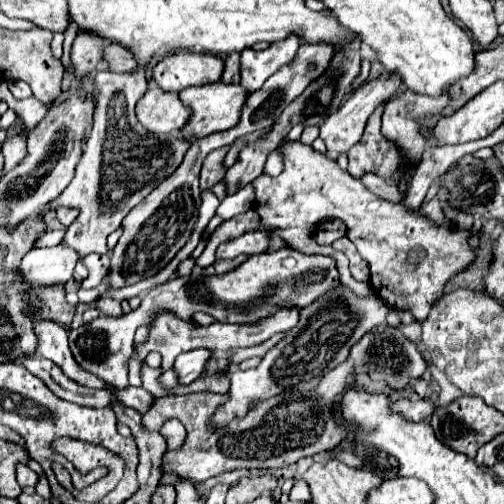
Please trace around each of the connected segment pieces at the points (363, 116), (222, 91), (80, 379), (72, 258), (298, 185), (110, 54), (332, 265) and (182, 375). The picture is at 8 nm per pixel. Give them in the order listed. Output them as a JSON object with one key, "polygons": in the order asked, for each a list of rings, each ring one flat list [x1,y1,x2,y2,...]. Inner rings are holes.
{"polygons":[[[390,75,388,79,372,79,370,83,362,85,338,111,334,111,322,125,320,125,320,137,324,139,326,143,326,149,328,149,328,155,334,155,338,157,340,153,346,153,350,147,354,147,354,143,362,137,364,129,366,129,366,119,372,115,374,107,378,107,380,103,388,101,394,91,398,89,400,85,400,77,398,75]],[[222,81,206,83,200,87,188,87,178,95,180,95,180,101,192,111,192,115,188,117,188,123,178,131,180,137,184,139,196,139,196,137,204,137,204,135,234,127,238,123,240,109,246,101,246,91,240,85,224,85]],[[40,321,40,323,36,323,34,333,38,337,38,347,36,347,38,357,46,357,46,359,54,361,64,371,64,375,68,375,70,379,74,379,80,385,94,387,94,389,106,387,106,383,102,379,80,369,80,365,72,357,72,351,68,345,68,331,64,327,60,327,58,323,52,323,52,321]],[[56,245,28,251,18,265,18,281,24,285,60,285,72,277,78,263,76,251]],[[284,141,280,143,278,149,284,157,284,171,278,177,270,177,262,173,260,177,252,181,252,187,256,189,254,211,260,215,262,225,272,227,274,231,292,229,292,227,310,229,316,223,322,223,328,219,342,219,348,227,346,237,356,245,362,259,370,265,372,289,378,295,384,293,392,297,388,299,390,309,410,311,416,317,416,321,422,323,428,317,432,303,436,303,440,293,444,293,444,283,454,273,462,271,476,259,474,249,468,245,468,237,470,237,468,231,458,231,454,227,448,229,446,225,438,227,426,217,422,217,420,213,406,209,402,203,390,203,374,195,360,183,360,179,354,179,348,171,342,171,334,159,326,157,324,153,318,153,312,145,304,145,302,141]],[[112,43,112,45,104,47,104,51,102,51,102,65,106,65,112,71,120,71,120,73,136,69,136,61,132,59,130,51,126,51,118,43]],[[278,249,270,253,252,255,248,257,246,263,224,275,212,275,212,277,188,275,170,279,166,285,164,283,160,285,160,293,154,287,154,291,150,291,150,297,144,299,142,307,148,307,152,315,152,311,158,311,156,309,158,299,168,297,190,299,200,301,200,311,214,315,216,321,254,323,266,315,272,315,278,307,290,307,290,305,308,307,316,299,320,299,320,295,336,289,338,285,340,285,340,273,336,267,336,259,328,255,304,255,294,249]],[[192,349,188,353,182,353,176,357,174,361,174,373,178,377,180,385,188,385,194,379,198,379,198,375,204,369,204,363,212,357,212,351,208,349]]]}

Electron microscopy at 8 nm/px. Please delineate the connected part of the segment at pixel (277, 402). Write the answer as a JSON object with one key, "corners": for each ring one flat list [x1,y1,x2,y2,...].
{"corners":[[314,391,306,393,282,393,260,405,256,405,244,419,232,421,224,429,210,429,210,415,222,405,228,395,218,393,190,393,190,395,166,395,156,399,154,407,142,417,144,431,160,431,168,419,178,419,186,427,186,441,182,447,164,453,162,473,176,473,182,479,204,481,224,471,234,469,276,469,296,463,300,457,316,455,320,451,334,449,348,429,336,419,332,403,324,403]]}

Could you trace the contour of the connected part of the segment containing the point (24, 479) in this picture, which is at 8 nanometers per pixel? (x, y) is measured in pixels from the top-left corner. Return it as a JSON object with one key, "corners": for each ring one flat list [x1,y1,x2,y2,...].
{"corners":[[18,465,16,477,18,477,18,483,20,483,22,487,26,487,26,485,36,487,36,483,38,483,38,475,36,475,30,467,26,467,26,465]]}

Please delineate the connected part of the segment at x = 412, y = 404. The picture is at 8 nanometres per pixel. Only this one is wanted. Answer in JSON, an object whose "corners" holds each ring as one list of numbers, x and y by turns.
{"corners":[[398,399,392,409,394,411,400,411,406,419,412,419,412,421,422,421,422,419,430,419,432,417,432,411,436,409,438,405,432,401,432,399]]}

